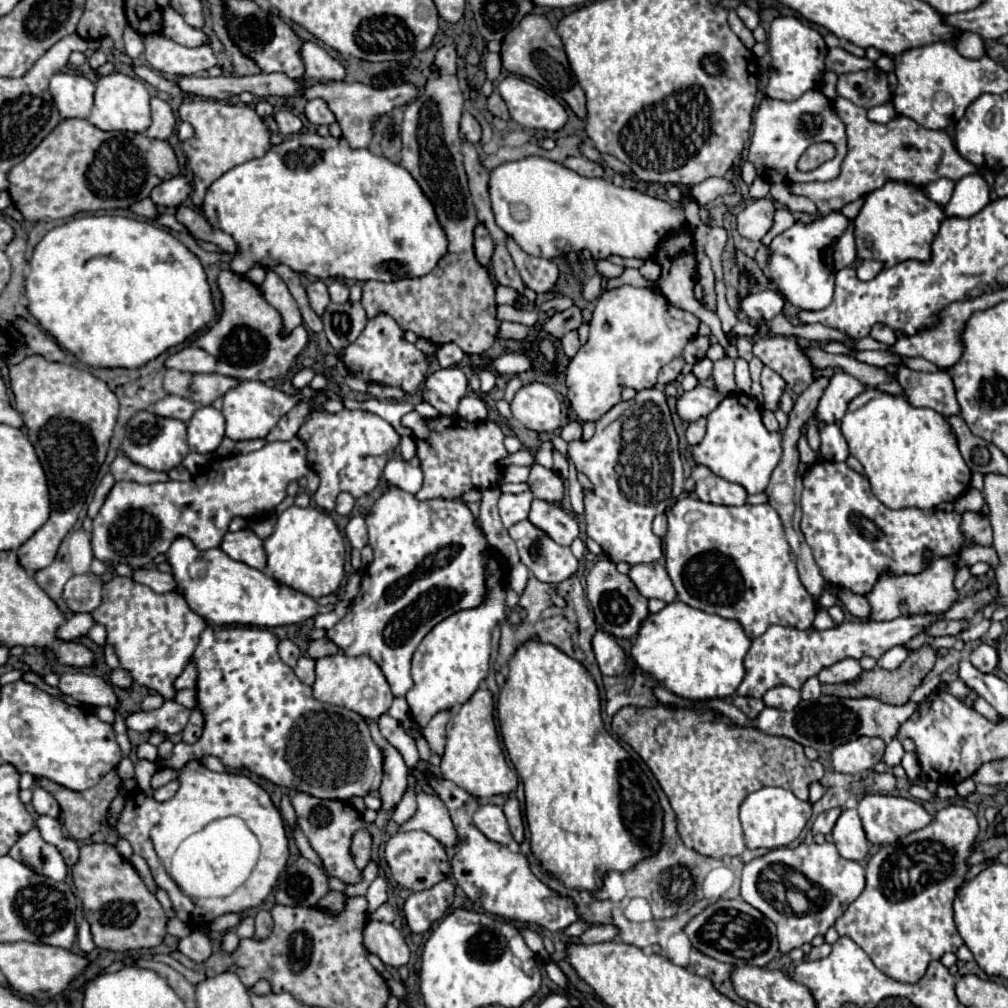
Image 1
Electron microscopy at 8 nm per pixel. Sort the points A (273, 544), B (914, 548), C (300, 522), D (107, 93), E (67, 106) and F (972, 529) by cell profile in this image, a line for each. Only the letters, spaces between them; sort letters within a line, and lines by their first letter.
A C
B
D
E
F

